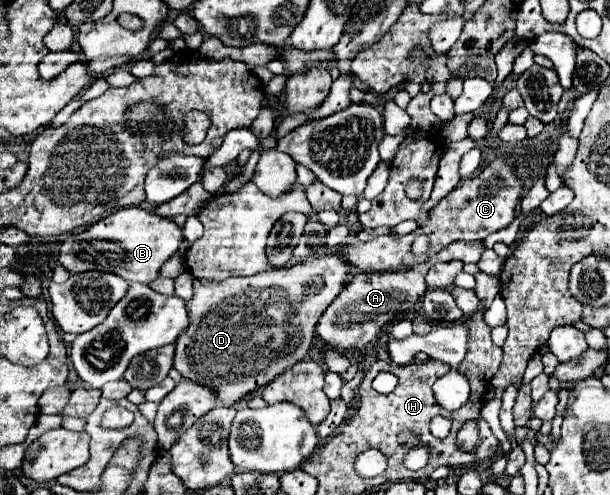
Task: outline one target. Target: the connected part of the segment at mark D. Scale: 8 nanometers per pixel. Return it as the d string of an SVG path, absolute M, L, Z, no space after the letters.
M326 254L302 264L284 266L246 278L228 278L224 282L194 280L194 298L186 302L190 326L176 342L174 368L182 374L182 378L216 390L216 398L224 406L240 402L250 392L256 392L258 388L272 382L272 378L280 376L280 372L288 370L288 366L294 366L306 358L314 338L316 322L320 320L326 306L342 292L350 276L352 266L342 260L340 254Z

